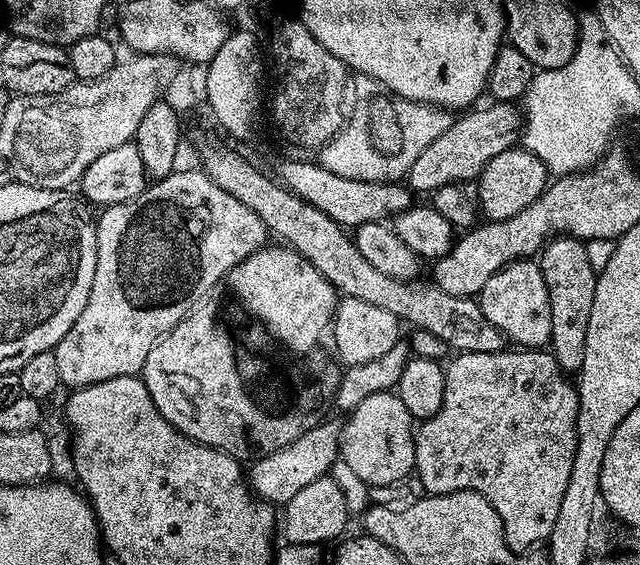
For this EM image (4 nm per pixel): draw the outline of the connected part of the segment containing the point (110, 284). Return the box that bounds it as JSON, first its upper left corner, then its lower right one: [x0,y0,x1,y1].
[53,168,268,389]

